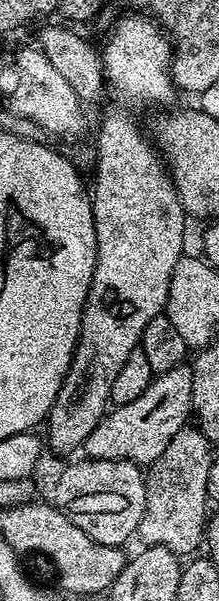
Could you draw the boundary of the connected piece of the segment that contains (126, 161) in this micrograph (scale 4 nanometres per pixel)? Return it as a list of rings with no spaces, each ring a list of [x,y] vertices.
[[[108,114],[100,122],[100,131],[96,134],[96,146],[96,154],[100,159],[96,162],[96,183],[91,183],[90,186],[92,211],[94,212],[94,232],[96,233],[96,267],[94,268],[88,299],[82,312],[80,335],[72,353],[72,363],[62,380],[62,388],[58,388],[58,396],[54,400],[46,419],[46,427],[48,426],[47,449],[49,451],[50,449],[57,450],[60,454],[68,454],[71,450],[72,453],[79,451],[80,446],[86,440],[86,436],[90,436],[90,432],[94,432],[96,425],[103,420],[110,406],[110,388],[114,385],[114,379],[118,376],[122,364],[126,364],[126,356],[130,356],[130,352],[138,349],[142,332],[146,332],[146,324],[150,324],[150,320],[154,320],[158,315],[165,313],[168,304],[168,293],[170,292],[170,278],[174,276],[174,264],[178,264],[178,260],[185,253],[184,221],[186,221],[186,215],[182,208],[182,200],[178,196],[176,186],[172,183],[172,177],[168,175],[168,167],[164,165],[164,159],[159,149],[150,141],[149,135],[147,138],[140,131],[139,124],[130,115]]]

